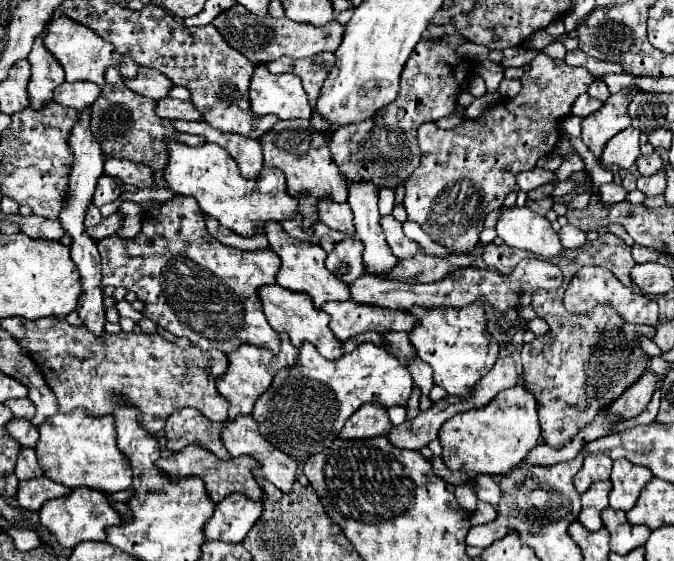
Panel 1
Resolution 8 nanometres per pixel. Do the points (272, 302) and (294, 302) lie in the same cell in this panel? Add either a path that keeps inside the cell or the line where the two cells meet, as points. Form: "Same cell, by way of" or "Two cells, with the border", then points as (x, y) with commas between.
Same cell, by way of (283, 298)

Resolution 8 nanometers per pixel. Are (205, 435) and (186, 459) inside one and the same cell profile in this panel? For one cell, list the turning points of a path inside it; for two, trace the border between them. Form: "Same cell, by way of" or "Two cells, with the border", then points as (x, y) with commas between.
Two cells, with the border (174, 453), (187, 448), (188, 445), (200, 445), (200, 447), (205, 447), (218, 459), (228, 461), (231, 458)

